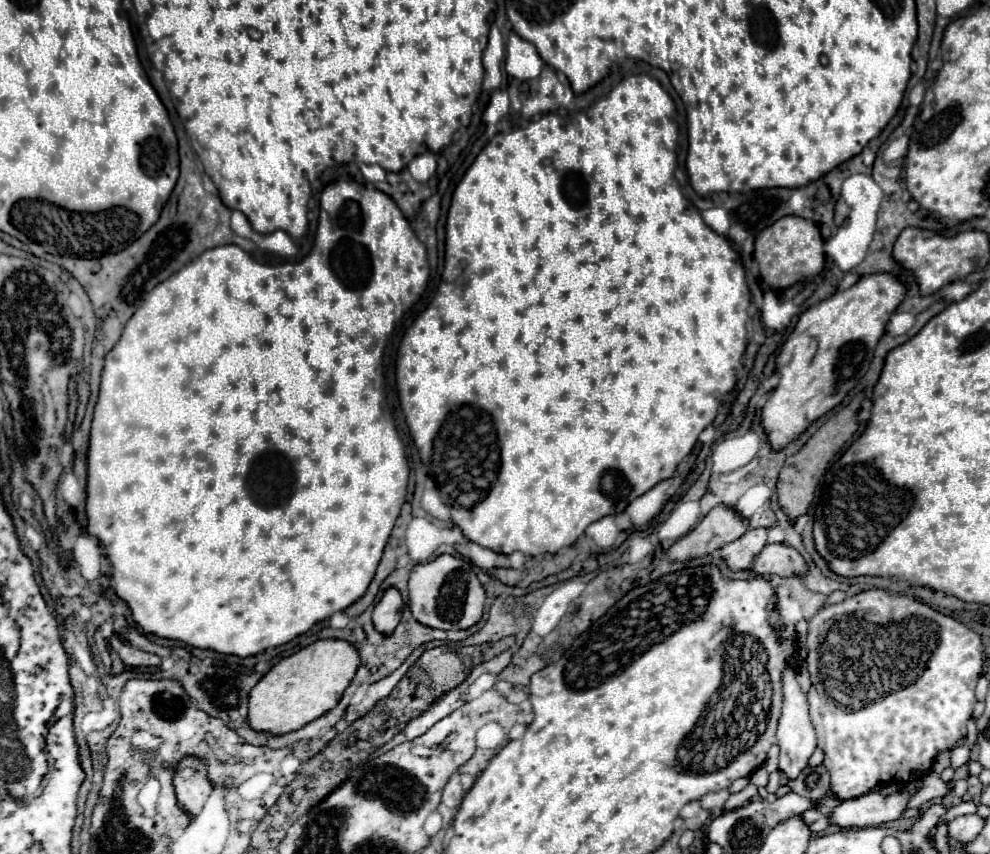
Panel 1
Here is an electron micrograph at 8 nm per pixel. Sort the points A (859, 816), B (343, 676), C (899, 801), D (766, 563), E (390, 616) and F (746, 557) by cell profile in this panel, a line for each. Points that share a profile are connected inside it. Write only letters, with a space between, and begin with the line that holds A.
A C
B
D
E
F

